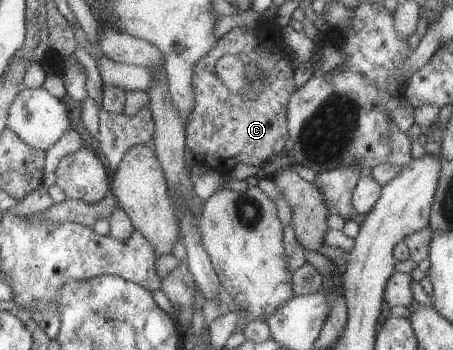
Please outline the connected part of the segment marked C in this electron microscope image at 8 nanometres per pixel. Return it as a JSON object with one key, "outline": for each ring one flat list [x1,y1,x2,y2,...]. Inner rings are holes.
{"outline":[[234,27,226,32,200,61,192,65,194,107,185,120,185,147,193,153,196,164,206,169,220,169,219,163,224,159,234,159,236,163,260,169,272,155,282,151,284,141,288,139,286,103,297,88,291,61,276,49,274,54,267,52,258,44,254,33,242,28],[226,54,234,54,245,63,254,61,254,65,268,73,268,80,249,83,242,96,230,93,213,70,216,61]]}

